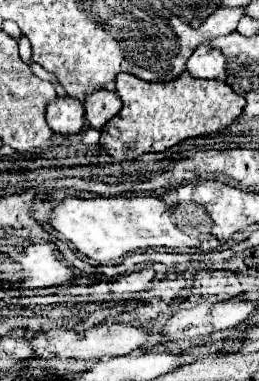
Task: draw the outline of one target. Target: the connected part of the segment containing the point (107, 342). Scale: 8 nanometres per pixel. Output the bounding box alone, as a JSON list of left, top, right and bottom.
[30,325,148,359]

